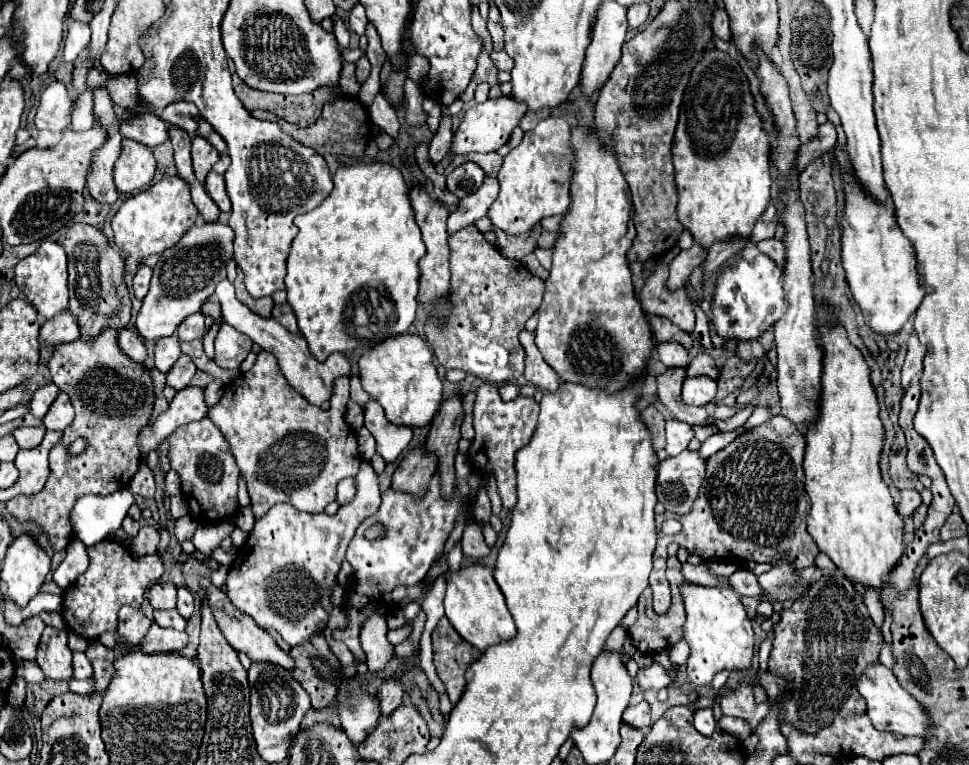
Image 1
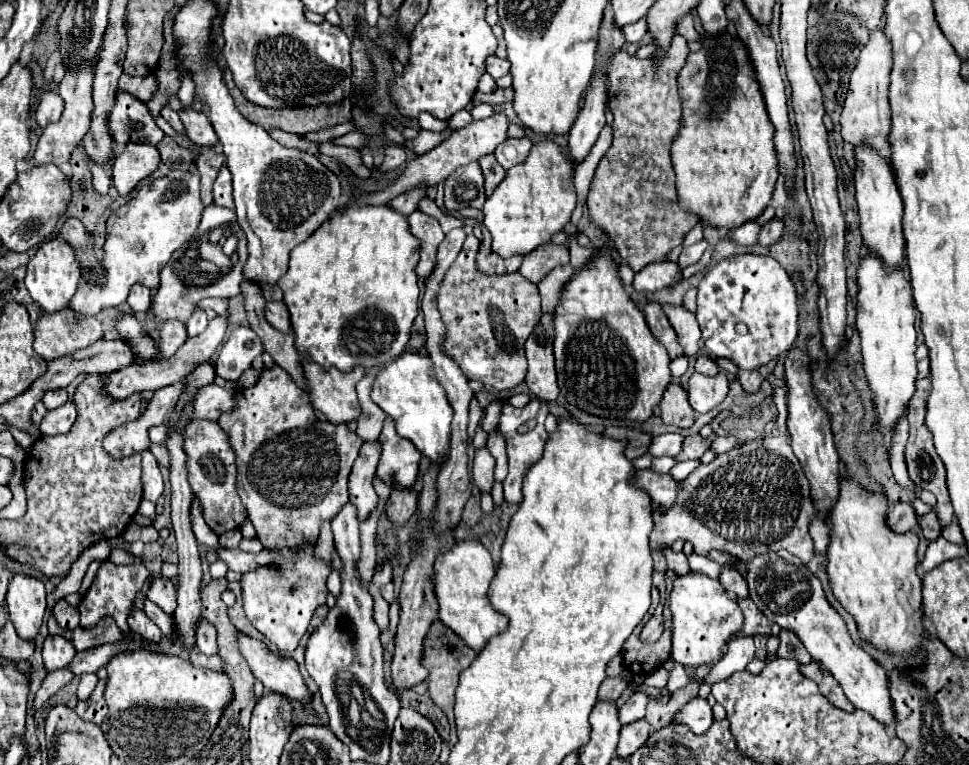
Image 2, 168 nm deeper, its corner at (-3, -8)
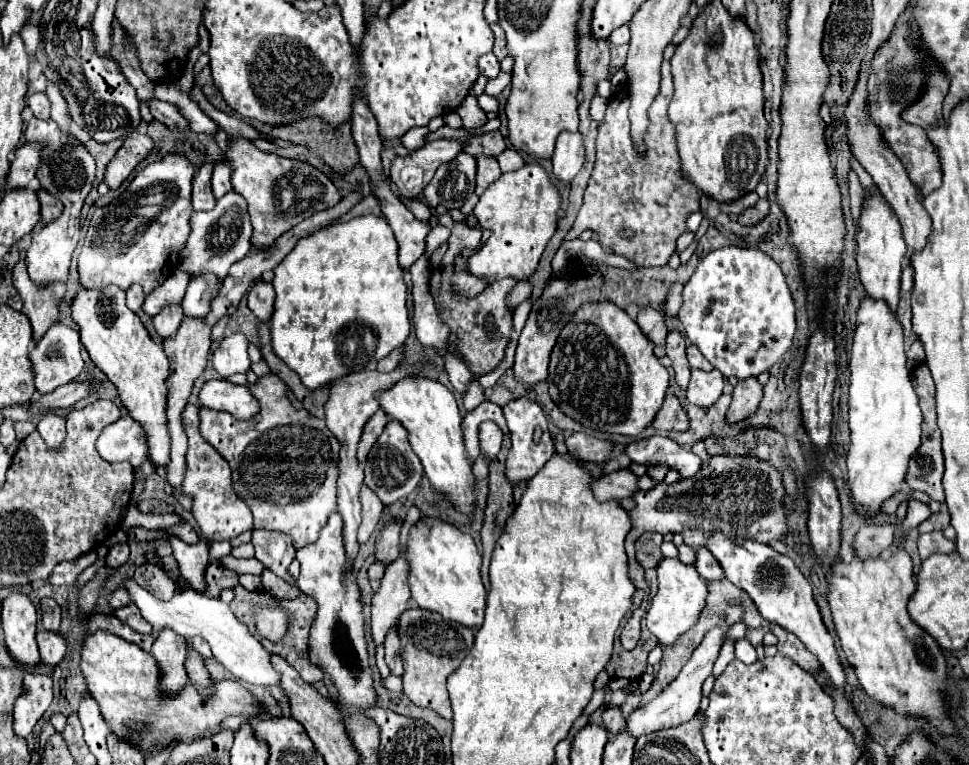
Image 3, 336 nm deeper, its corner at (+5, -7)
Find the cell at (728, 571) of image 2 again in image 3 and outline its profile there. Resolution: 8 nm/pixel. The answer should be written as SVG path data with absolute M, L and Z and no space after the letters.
M698 549L696 555L698 555L698 559L696 559L696 571L700 573L702 579L706 579L706 581L722 581L724 579L722 567L718 565L716 557L710 551Z

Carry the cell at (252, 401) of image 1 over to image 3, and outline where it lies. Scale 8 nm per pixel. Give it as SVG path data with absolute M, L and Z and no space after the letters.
M264 375L258 379L258 383L248 385L248 389L260 403L260 411L254 417L238 421L222 411L200 409L200 433L222 457L228 459L234 491L250 507L254 515L254 529L288 533L292 537L294 549L306 547L318 539L328 515L336 511L340 441L334 439L334 433L328 431L322 419L310 415L306 409L294 409L286 397L288 385L276 375Z

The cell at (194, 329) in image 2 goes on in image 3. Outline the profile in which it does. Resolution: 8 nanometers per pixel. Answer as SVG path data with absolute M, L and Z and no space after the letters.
M212 273L190 279L186 297L182 301L184 315L190 319L206 317L206 313L210 311L210 301L216 297L218 289L220 289L220 281Z

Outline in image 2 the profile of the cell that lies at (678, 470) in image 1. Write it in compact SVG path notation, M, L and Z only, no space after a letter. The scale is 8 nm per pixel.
M636 470L630 484L646 490L652 502L662 504L662 506L674 504L676 494L680 490L680 484L674 482L668 474L656 474L652 470Z

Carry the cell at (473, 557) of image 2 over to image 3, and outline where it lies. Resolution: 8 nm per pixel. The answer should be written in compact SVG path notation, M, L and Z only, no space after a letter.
M424 519L410 529L408 549L404 557L410 563L408 583L412 599L422 609L440 613L446 621L470 629L478 629L482 625L486 607L486 589L480 581L482 557L470 535L440 519Z

